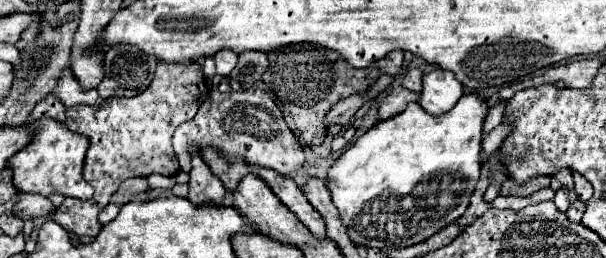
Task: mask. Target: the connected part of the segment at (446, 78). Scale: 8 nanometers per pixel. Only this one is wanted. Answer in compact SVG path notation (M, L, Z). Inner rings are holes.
M432 70L424 74L424 88L420 96L420 106L432 114L446 114L464 96L462 84L448 70Z

